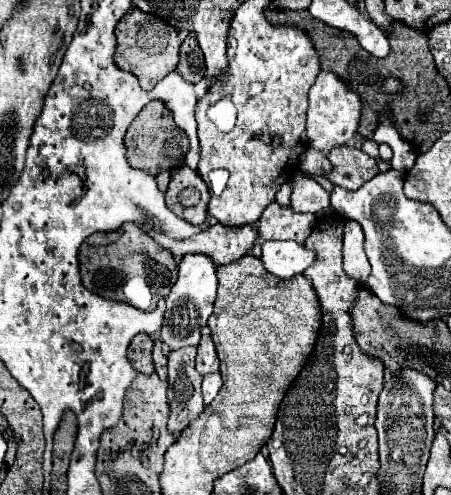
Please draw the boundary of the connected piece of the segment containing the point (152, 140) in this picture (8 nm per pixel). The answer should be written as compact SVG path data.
M151 100L139 112L139 116L133 120L133 124L127 130L125 144L129 150L127 152L129 164L133 168L143 168L151 174L183 166L185 154L189 150L189 138L185 136L185 132L181 132L181 128L177 128L177 124L173 124L173 114L165 108L165 104L161 104L161 100Z

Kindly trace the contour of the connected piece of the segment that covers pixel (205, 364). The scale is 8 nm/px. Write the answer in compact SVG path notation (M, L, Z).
M201 336L199 348L197 348L197 372L203 376L211 372L219 372L219 358L211 336Z

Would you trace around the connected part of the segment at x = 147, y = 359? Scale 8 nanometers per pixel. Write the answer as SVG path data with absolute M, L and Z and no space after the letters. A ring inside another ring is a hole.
M137 334L129 344L129 362L141 374L153 374L153 360L151 360L153 340L147 334Z

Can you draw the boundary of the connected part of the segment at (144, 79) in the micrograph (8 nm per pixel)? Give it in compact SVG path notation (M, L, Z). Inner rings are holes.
M139 8L129 10L115 28L117 38L117 52L115 52L115 64L121 70L133 72L139 78L141 88L151 90L159 80L163 80L169 72L177 68L179 62L179 46L181 38L177 36L177 30L173 26L167 26L161 18L141 12Z

